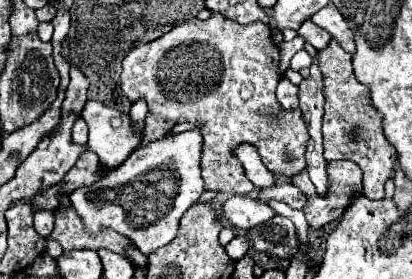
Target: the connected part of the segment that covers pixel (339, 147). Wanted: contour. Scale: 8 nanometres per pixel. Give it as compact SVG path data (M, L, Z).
M332 41L326 49L318 53L318 67L324 79L324 157L332 159L352 159L358 163L363 173L363 193L371 200L384 197L384 183L392 173L396 161L396 149L386 141L382 133L382 117L372 107L368 97L368 87L356 81L352 73L352 55L346 53L338 41Z

